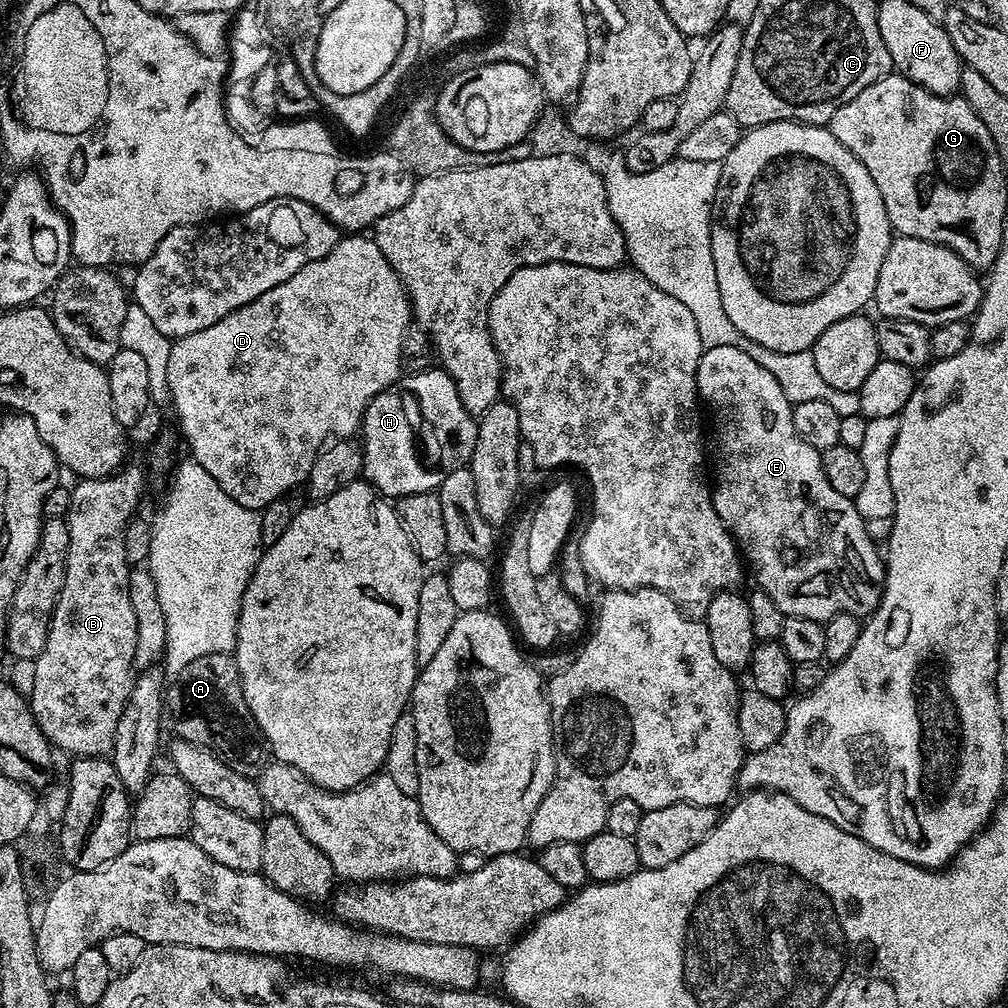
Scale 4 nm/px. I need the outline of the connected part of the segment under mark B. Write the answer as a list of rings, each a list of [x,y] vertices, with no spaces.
[[[121,467],[120,471],[112,473],[110,476],[103,476],[100,480],[81,479],[78,486],[71,489],[69,498],[69,508],[66,519],[70,530],[70,550],[66,558],[66,578],[62,582],[62,594],[56,603],[56,609],[52,615],[52,625],[46,638],[46,646],[42,654],[34,661],[36,668],[32,672],[32,696],[30,695],[30,707],[42,734],[47,738],[49,744],[60,748],[64,752],[69,752],[69,757],[79,758],[81,756],[107,757],[114,746],[114,734],[118,730],[118,718],[122,718],[122,710],[130,698],[132,681],[134,679],[134,669],[136,659],[134,650],[138,646],[138,621],[134,619],[134,606],[130,606],[130,594],[128,593],[128,574],[130,563],[128,564],[128,544],[124,541],[124,531],[128,528],[128,523],[132,520],[132,511],[140,504],[140,499],[144,496],[144,472],[140,468]]]

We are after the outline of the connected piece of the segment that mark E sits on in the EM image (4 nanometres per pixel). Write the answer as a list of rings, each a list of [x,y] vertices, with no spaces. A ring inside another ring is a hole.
[[[714,346],[705,348],[702,358],[698,362],[698,374],[696,375],[696,395],[701,401],[708,403],[708,408],[712,411],[712,424],[716,427],[716,484],[712,488],[712,501],[714,510],[718,518],[728,527],[732,533],[743,559],[752,563],[752,568],[756,571],[756,580],[759,591],[770,594],[774,602],[778,605],[778,610],[782,610],[785,616],[797,616],[798,618],[810,618],[811,620],[826,621],[834,618],[834,614],[845,612],[854,614],[861,618],[867,618],[876,611],[880,604],[881,585],[884,583],[884,565],[882,552],[876,549],[876,544],[872,541],[872,536],[868,533],[869,525],[858,514],[855,503],[850,498],[838,494],[834,486],[830,486],[830,478],[822,470],[820,461],[820,451],[810,442],[803,440],[794,430],[794,420],[792,418],[793,405],[782,394],[782,386],[774,379],[774,374],[766,370],[764,366],[758,366],[746,350],[738,350],[738,346]]]

